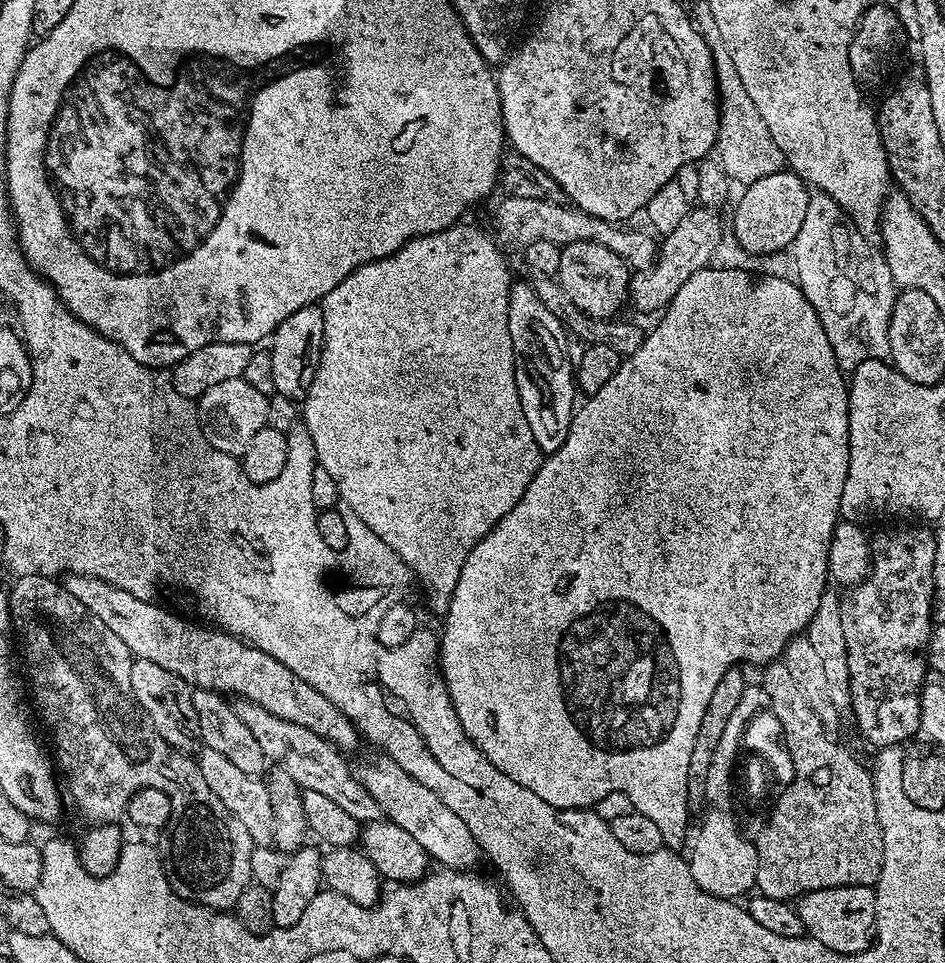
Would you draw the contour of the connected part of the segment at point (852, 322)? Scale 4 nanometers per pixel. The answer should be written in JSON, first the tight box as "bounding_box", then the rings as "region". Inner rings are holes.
{"bounding_box":[790,193,898,370],"region":[[[811,193],[806,218],[791,244],[790,254],[796,259],[795,283],[799,284],[802,294],[806,294],[806,302],[814,306],[814,314],[818,314],[818,322],[822,322],[826,338],[830,338],[834,358],[841,369],[853,370],[867,359],[885,359],[890,350],[890,314],[894,310],[898,287],[891,277],[883,251],[872,240],[858,234],[852,219],[844,213],[842,206],[838,206],[838,202],[834,202],[834,198],[830,198],[830,194]]]}

